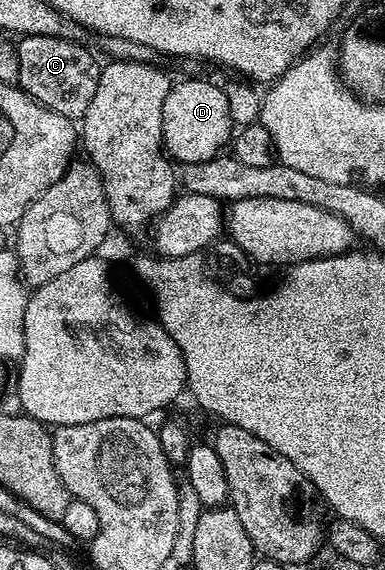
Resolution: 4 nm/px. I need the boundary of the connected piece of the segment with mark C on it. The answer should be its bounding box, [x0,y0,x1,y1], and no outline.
[16,35,101,119]

